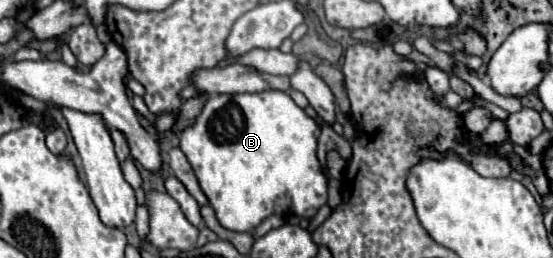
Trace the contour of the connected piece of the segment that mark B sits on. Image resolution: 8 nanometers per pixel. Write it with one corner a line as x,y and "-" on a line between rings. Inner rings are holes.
264,90
254,94
218,94
210,96
194,124
180,132
180,150
192,164
200,188
216,210
220,224
234,232
252,232
270,214
292,212
300,218
314,218
318,208
328,202
328,180
316,158
318,136
318,124
296,106
288,92

